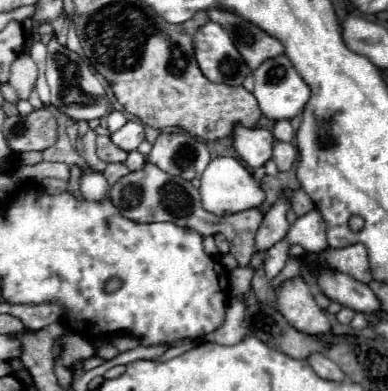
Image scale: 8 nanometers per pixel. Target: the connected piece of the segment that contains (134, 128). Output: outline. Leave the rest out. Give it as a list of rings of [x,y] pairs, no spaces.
[[[126,122],[118,132],[112,134],[112,142],[126,152],[136,150],[142,140],[144,140],[144,126],[140,122]]]

